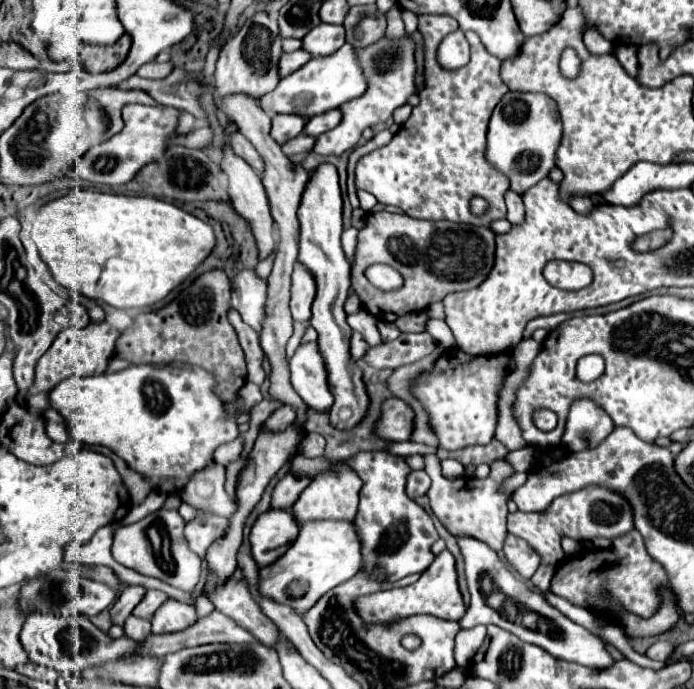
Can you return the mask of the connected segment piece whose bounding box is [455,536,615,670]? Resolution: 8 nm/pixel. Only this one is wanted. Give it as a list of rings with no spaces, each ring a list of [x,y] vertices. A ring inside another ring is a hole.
[[[455,536],[455,540],[465,560],[465,574],[471,592],[471,604],[465,616],[459,620],[461,628],[471,628],[477,624],[495,624],[499,628],[513,632],[523,642],[541,646],[559,660],[575,662],[595,670],[607,670],[615,664],[615,658],[609,654],[605,642],[599,636],[565,618],[565,614],[555,610],[543,598],[541,592],[529,588],[527,584],[519,584],[515,576],[507,570],[507,566],[501,562],[497,552],[491,550],[485,542],[459,536]]]

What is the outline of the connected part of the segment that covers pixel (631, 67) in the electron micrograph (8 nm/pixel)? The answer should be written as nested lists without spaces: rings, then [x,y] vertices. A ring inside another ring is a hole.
[[[635,46],[618,47],[616,49],[616,57],[626,72],[635,78],[638,72],[637,48]]]

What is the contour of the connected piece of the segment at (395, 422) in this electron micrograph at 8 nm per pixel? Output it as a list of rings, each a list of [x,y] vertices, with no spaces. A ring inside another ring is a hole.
[[[385,398],[381,404],[381,416],[373,426],[373,432],[391,442],[409,440],[413,430],[413,410],[399,398]]]

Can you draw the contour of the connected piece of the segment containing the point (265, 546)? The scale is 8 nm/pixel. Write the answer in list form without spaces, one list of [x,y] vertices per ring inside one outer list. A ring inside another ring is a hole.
[[[267,510],[257,518],[251,528],[251,556],[259,562],[259,568],[269,566],[297,538],[299,526],[291,512],[285,510]]]

